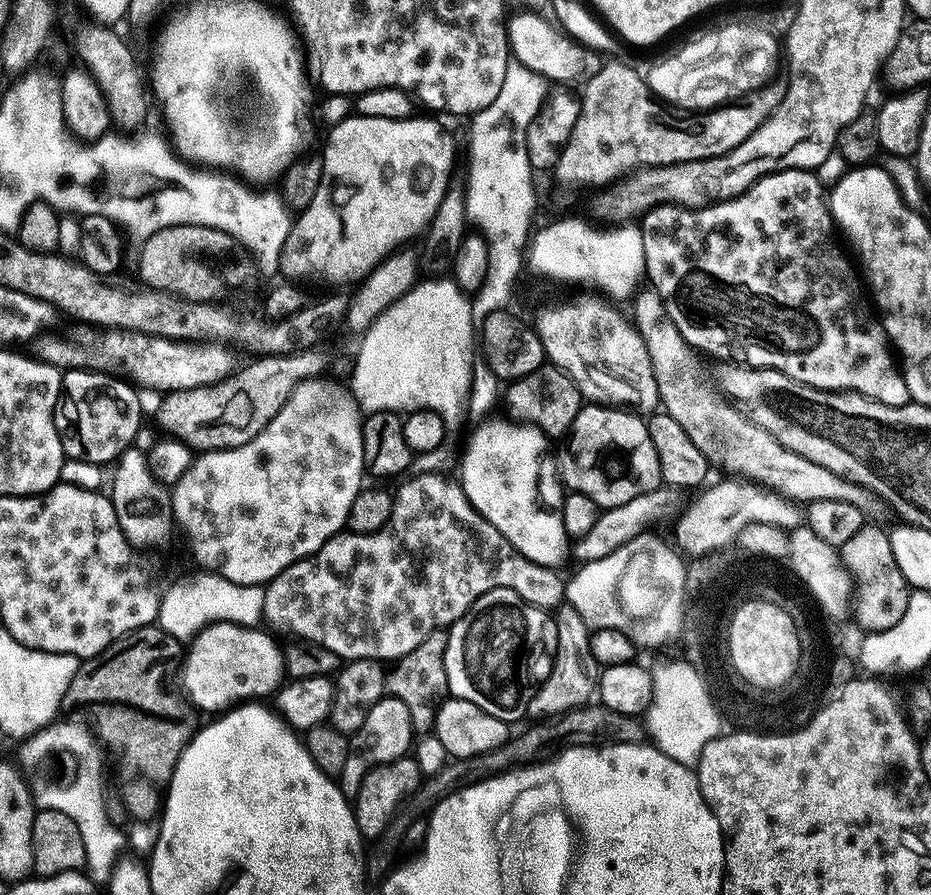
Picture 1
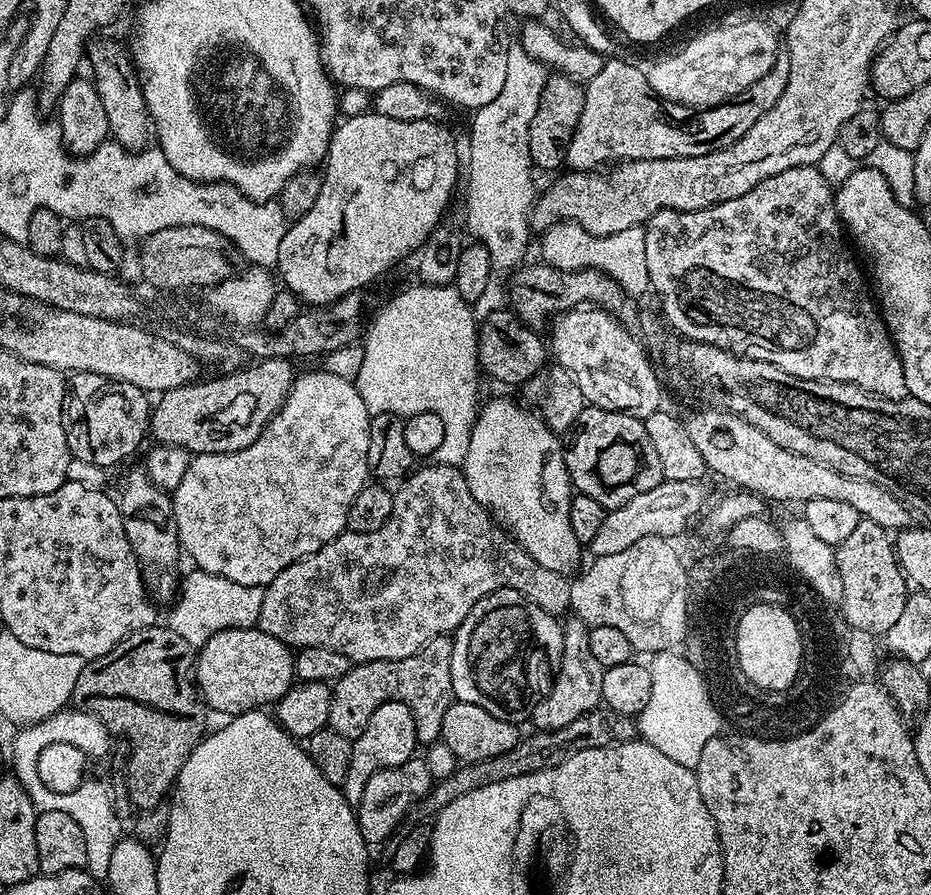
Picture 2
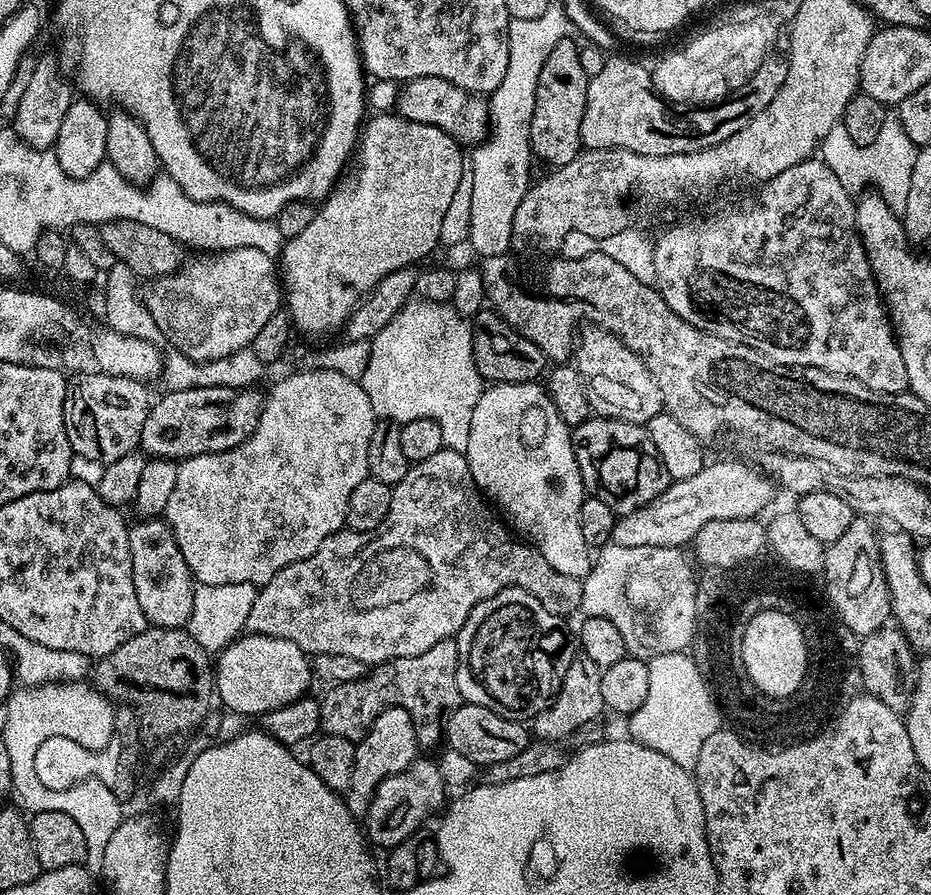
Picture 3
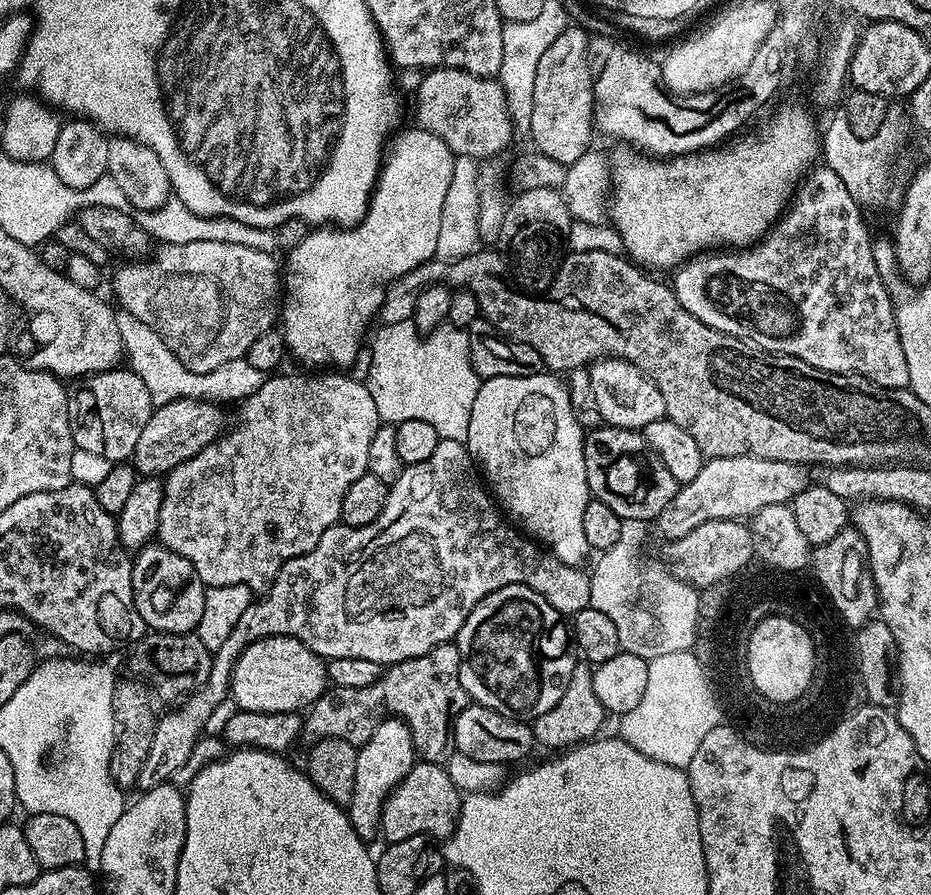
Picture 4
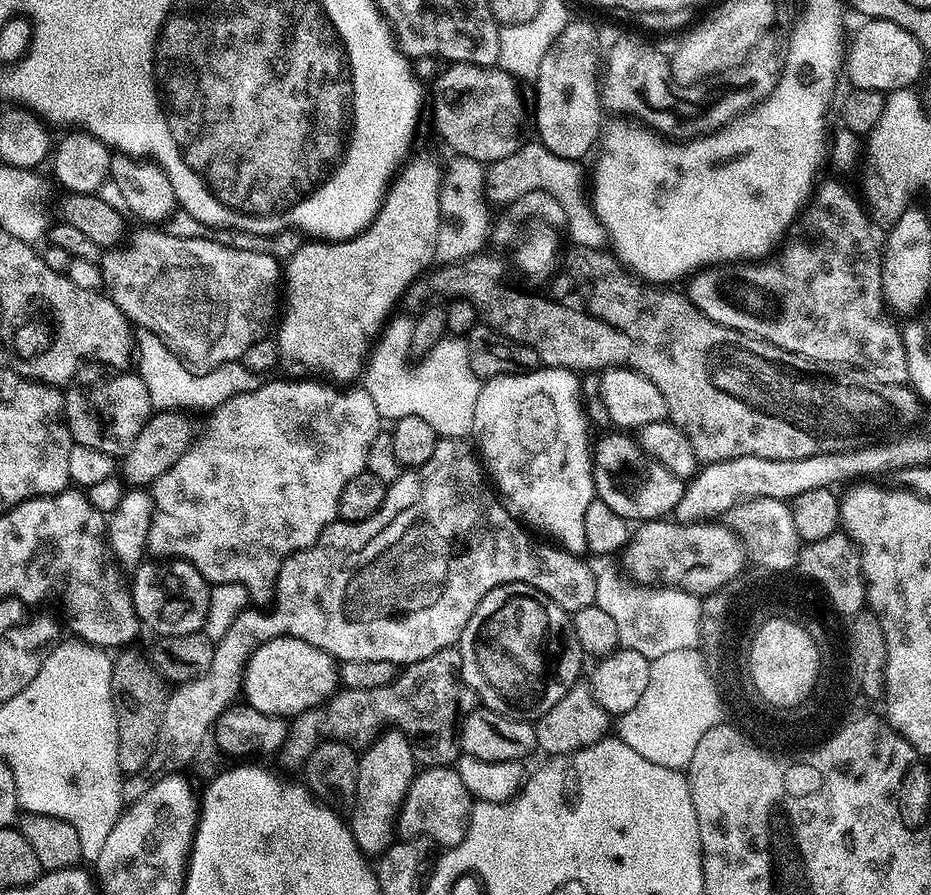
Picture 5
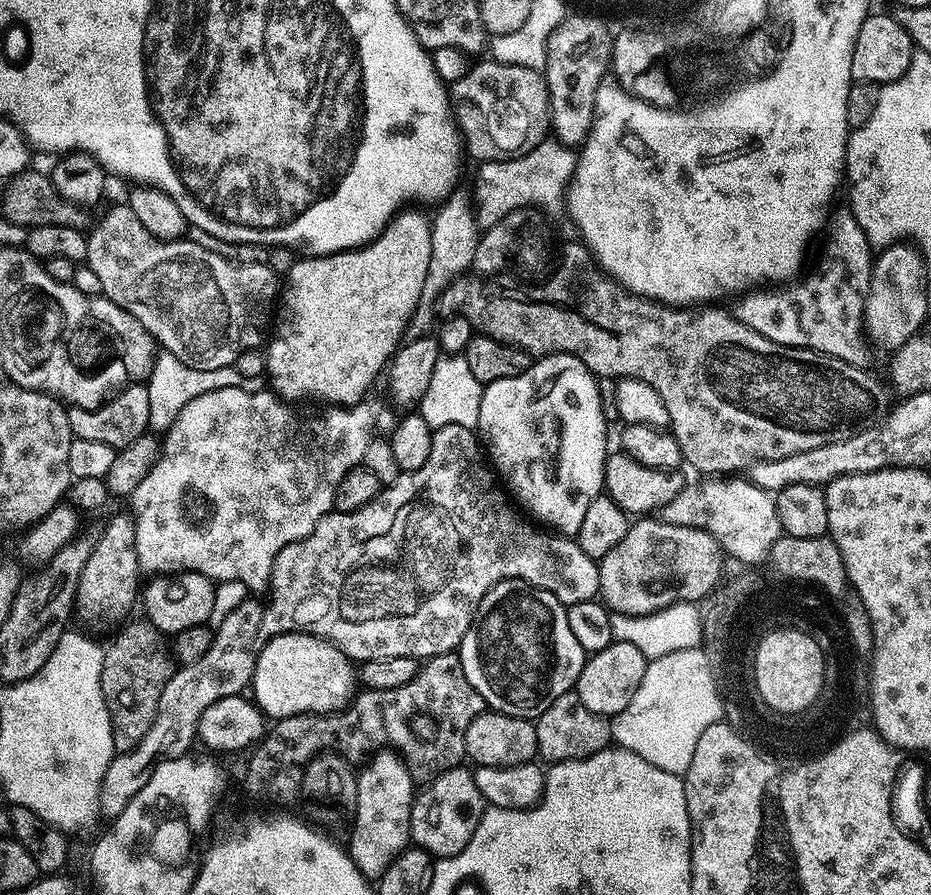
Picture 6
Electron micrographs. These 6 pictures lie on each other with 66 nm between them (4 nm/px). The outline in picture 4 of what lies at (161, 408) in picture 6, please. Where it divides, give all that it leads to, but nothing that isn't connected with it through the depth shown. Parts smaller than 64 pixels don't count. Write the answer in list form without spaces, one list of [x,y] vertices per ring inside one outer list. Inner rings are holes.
[[[123,310],[117,311],[116,318],[127,363],[130,365],[131,371],[136,372],[138,378],[142,378],[146,390],[150,390],[153,405],[159,406],[166,402],[190,399],[243,402],[247,396],[254,394],[254,390],[258,390],[264,385],[265,372],[258,370],[255,366],[250,366],[250,362],[246,358],[234,362],[222,362],[222,366],[214,366],[214,370],[209,372],[195,372],[173,354],[170,346],[166,346],[164,339],[154,330],[150,330],[150,326],[146,326],[146,322],[142,322],[134,314]]]

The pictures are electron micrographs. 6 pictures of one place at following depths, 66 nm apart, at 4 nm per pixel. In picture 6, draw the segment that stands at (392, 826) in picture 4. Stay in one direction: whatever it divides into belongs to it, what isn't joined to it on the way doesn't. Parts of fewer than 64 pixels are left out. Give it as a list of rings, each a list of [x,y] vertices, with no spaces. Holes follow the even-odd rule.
[[[467,767],[451,768],[438,774],[427,785],[425,792],[417,791],[410,814],[411,843],[424,848],[433,857],[443,858],[458,854],[470,842],[478,822],[482,818],[486,802]]]

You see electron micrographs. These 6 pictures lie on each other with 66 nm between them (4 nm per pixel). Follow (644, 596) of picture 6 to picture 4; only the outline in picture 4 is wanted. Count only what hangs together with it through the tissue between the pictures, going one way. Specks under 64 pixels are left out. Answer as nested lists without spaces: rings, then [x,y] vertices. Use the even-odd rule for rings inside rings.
[[[711,520],[690,530],[682,538],[667,541],[666,547],[667,571],[697,590],[708,590],[713,583],[719,583],[720,579],[741,573],[748,559],[754,556],[752,529],[740,520]]]

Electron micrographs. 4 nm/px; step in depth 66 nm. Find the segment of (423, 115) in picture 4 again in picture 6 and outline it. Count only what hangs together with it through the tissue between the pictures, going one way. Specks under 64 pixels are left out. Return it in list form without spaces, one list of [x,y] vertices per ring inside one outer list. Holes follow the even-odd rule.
[[[486,58],[481,64],[473,63],[467,72],[450,84],[450,107],[463,147],[476,162],[509,160],[526,154],[534,150],[534,146],[543,144],[550,132],[548,87],[543,75],[524,66],[500,64],[493,58]]]

